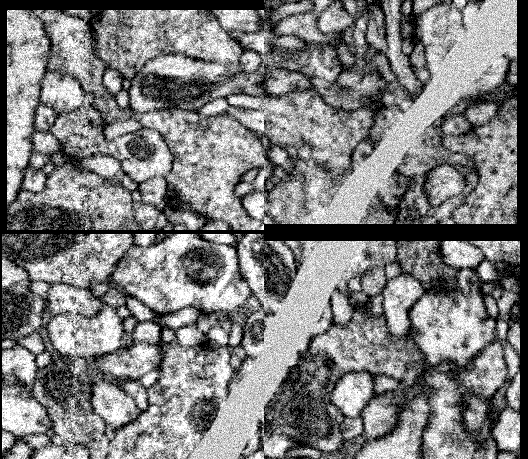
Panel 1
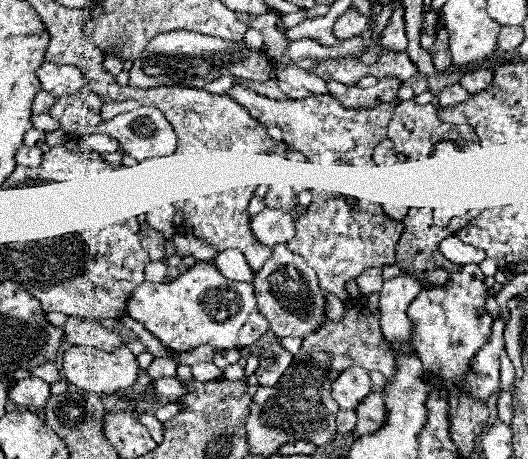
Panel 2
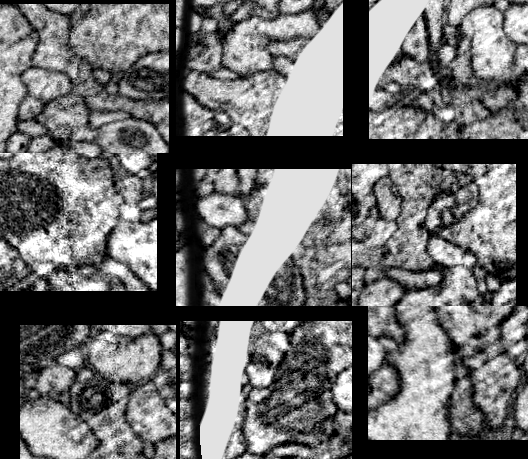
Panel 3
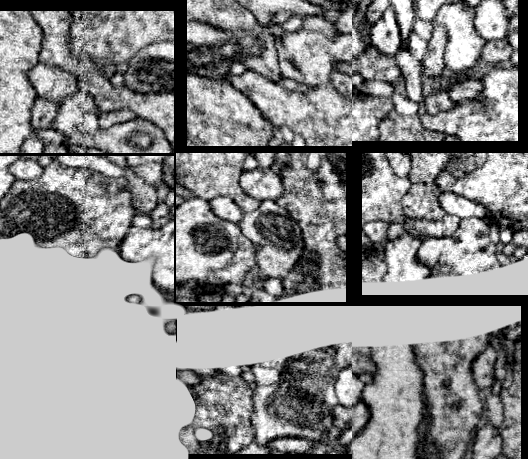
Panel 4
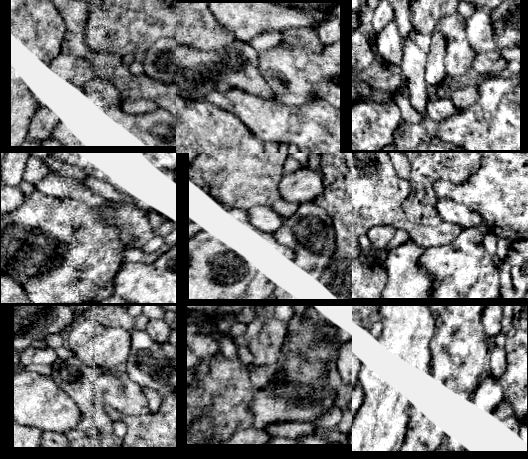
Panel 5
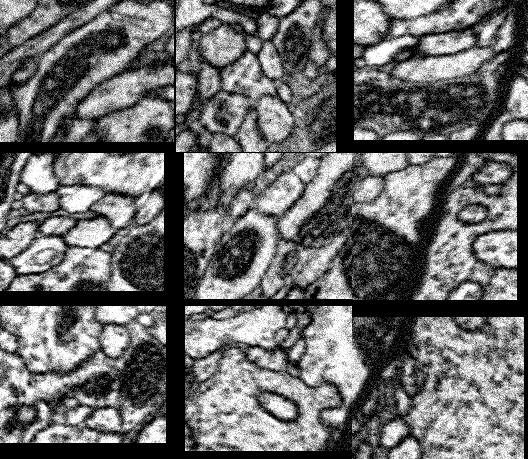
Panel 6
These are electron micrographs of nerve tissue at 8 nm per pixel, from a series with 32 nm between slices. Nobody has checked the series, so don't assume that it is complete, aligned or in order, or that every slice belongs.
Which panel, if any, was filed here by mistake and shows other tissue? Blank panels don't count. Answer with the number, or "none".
6

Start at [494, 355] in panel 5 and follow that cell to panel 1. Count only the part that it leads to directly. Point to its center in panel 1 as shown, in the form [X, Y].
[513, 396]

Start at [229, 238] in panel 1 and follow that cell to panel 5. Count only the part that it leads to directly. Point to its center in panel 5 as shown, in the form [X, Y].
[266, 219]

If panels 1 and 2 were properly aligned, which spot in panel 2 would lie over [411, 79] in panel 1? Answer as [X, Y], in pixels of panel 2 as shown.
[432, 69]

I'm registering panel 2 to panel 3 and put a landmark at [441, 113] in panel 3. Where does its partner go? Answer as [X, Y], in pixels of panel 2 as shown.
[415, 100]

